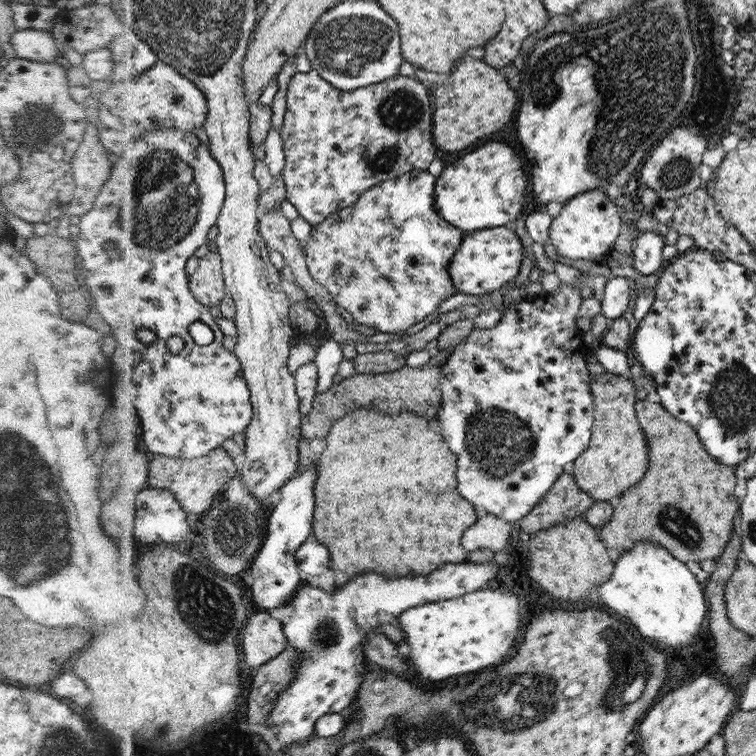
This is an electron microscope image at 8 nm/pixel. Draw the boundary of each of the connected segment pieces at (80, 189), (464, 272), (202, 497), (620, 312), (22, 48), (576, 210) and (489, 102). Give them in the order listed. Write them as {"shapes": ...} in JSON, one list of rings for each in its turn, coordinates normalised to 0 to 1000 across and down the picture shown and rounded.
{"shapes":[[[[118,157],[110,184],[95,209],[98,259],[87,279],[107,286],[122,274],[132,250],[147,231],[149,209],[138,197],[131,173]]],[[[663,302],[643,303],[635,307],[615,310],[611,328],[606,327],[606,339],[601,339],[601,349],[594,349],[594,364],[601,365],[599,377],[607,386],[616,389],[643,389],[661,384],[669,373],[685,365],[692,343],[692,325],[683,308]]],[[[296,590],[283,594],[275,603],[261,607],[238,604],[201,603],[200,646],[225,647],[241,661],[243,672],[257,680],[272,680],[287,669],[290,653],[295,646],[315,627],[312,608]]],[[[828,366],[803,369],[799,394],[795,393],[795,414],[806,423],[827,418],[840,386],[837,374]]],[[[42,37],[22,38],[15,50],[16,63],[24,77],[67,83],[81,79],[69,41]]],[[[787,249],[745,270],[738,286],[729,292],[726,317],[741,339],[757,344],[783,344],[810,331],[812,317],[819,313],[820,302],[823,302],[823,291],[817,286],[812,267],[802,262],[800,253]]],[[[616,74],[611,82],[606,82],[603,95],[595,98],[587,111],[579,111],[574,119],[574,135],[574,190],[587,202],[601,202],[659,175],[677,156],[685,127],[675,119],[669,103],[659,98],[651,86]]]]}

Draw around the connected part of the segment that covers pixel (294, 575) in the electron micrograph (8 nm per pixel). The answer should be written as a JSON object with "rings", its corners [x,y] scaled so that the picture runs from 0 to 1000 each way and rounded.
{"rings":[[[421,612],[411,614],[399,627],[386,632],[370,651],[362,673],[354,677],[352,712],[344,726],[339,743],[327,757],[333,775],[331,796],[340,806],[360,807],[373,804],[386,796],[389,788],[402,775],[399,754],[394,749],[393,730],[415,704],[415,680],[418,680],[418,635],[421,635]]]}

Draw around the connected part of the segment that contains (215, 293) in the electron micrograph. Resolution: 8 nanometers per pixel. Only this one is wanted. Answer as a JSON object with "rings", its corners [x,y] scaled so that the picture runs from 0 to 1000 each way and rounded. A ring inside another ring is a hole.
{"rings":[[[278,332],[265,343],[263,353],[253,365],[251,378],[257,392],[271,403],[292,405],[302,384],[295,339],[291,332]]]}

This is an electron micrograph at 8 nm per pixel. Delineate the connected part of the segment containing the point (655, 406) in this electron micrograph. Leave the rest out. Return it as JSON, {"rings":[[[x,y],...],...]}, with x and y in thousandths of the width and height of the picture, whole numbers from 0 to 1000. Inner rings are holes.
{"rings":[[[844,528],[843,533],[849,566],[854,566],[860,622],[853,624],[854,635],[844,646],[832,646],[820,656],[810,685],[791,698],[795,714],[816,735],[827,733],[843,717],[861,714],[907,745],[926,746],[950,738],[966,714],[968,688],[976,677],[976,661],[971,656],[972,618],[947,611],[929,590],[923,573],[909,558],[881,545],[872,532]],[[931,648],[937,648],[937,661],[929,653]],[[923,696],[931,709],[923,709]]]}

